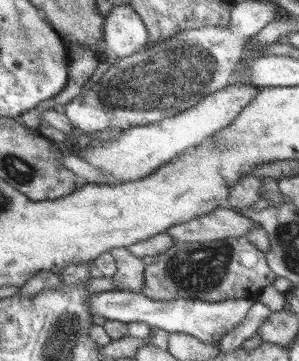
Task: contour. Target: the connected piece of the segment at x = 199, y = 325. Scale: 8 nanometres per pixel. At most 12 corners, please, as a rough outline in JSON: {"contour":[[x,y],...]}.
{"contour":[[130,290],[92,293],[96,316],[146,322],[204,343],[248,315],[254,299],[155,301]]}

